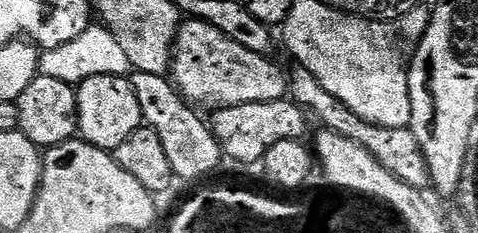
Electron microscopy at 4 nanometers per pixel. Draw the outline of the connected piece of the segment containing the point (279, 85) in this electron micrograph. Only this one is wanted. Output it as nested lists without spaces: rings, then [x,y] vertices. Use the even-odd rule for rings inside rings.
[[[187,19],[174,43],[172,80],[191,105],[207,104],[210,110],[281,100],[288,92],[288,76],[260,53],[240,46],[216,26],[198,19]]]

